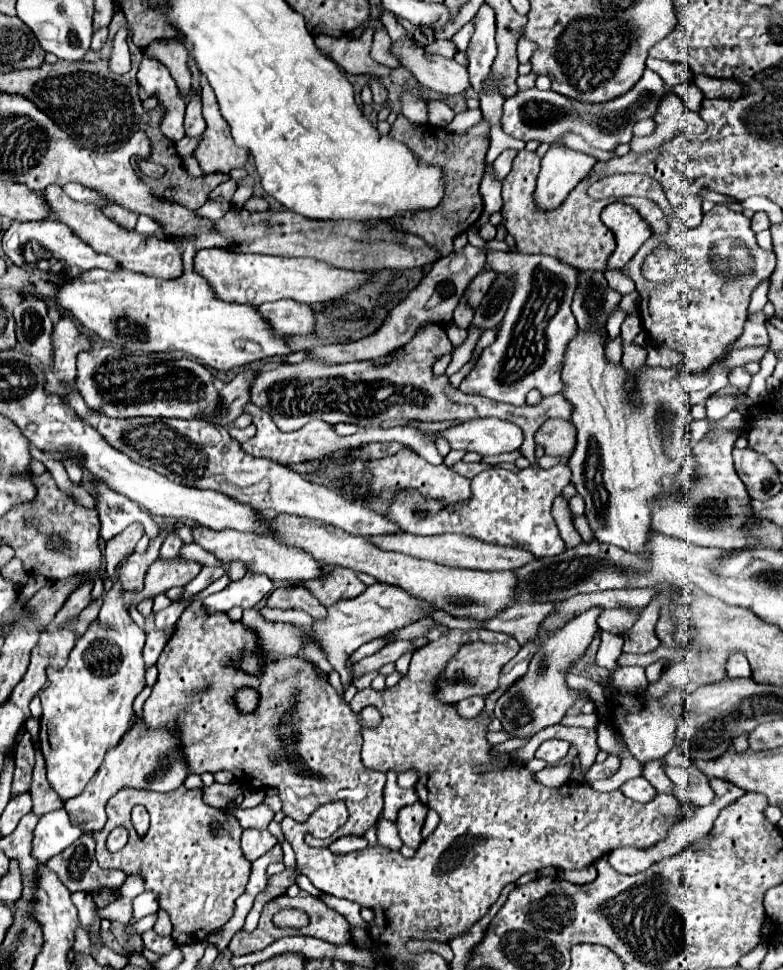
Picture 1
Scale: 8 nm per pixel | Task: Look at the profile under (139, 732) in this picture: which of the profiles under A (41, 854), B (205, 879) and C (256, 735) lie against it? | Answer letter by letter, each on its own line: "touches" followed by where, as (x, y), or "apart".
A: touches (71, 823)
B: touches (112, 796)
C: touches (168, 727)

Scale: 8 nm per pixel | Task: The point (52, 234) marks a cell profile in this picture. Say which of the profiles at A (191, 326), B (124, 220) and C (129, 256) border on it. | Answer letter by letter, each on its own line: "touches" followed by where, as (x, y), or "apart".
A: touches (91, 269)
B: apart
C: touches (86, 241)

